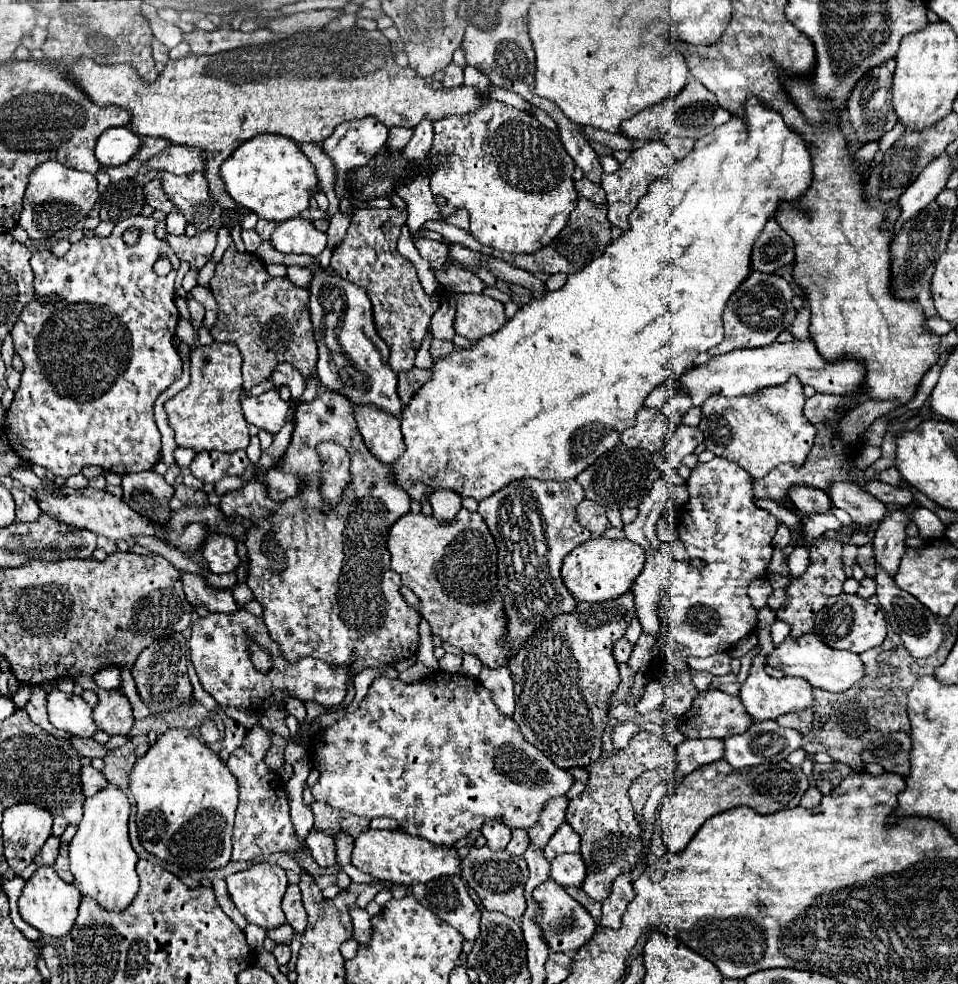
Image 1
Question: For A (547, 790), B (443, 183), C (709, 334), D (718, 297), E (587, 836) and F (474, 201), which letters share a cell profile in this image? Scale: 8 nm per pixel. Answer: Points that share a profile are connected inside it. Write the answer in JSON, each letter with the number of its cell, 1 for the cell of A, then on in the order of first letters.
{"A":1,"B":2,"C":3,"D":3,"E":4,"F":2}

